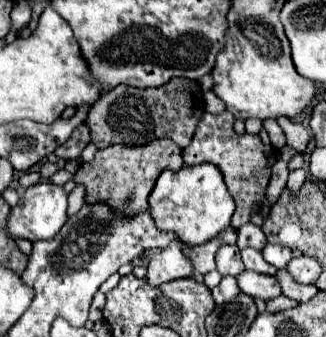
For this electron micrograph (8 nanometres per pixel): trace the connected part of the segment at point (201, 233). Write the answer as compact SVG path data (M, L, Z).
M212 163L182 167L180 171L162 171L150 193L150 215L162 233L176 233L186 245L202 245L214 239L230 225L234 201L226 191L222 173Z

